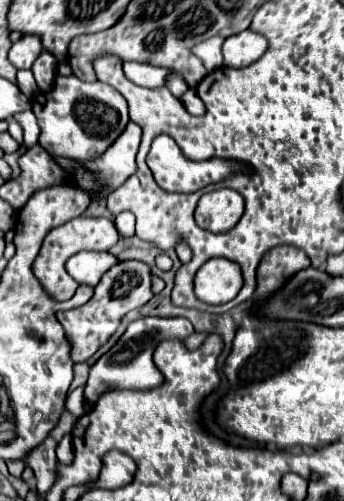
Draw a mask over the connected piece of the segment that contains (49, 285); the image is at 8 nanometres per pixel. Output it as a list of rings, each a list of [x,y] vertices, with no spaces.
[[[83,215],[71,219],[69,223],[55,227],[47,239],[43,241],[43,247],[39,251],[39,257],[35,259],[33,265],[33,273],[39,279],[39,283],[43,285],[43,289],[55,299],[55,301],[67,301],[71,299],[71,295],[77,289],[75,281],[67,281],[67,269],[65,263],[71,255],[83,251],[83,249],[93,249],[93,251],[105,251],[111,249],[115,243],[119,241],[119,235],[114,222],[107,218],[89,218]]]

